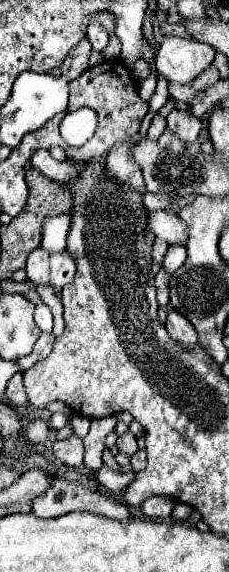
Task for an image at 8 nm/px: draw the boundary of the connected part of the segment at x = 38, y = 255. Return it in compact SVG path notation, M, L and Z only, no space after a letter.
M41 247L29 253L27 257L27 277L35 285L47 285L49 283L49 253Z

